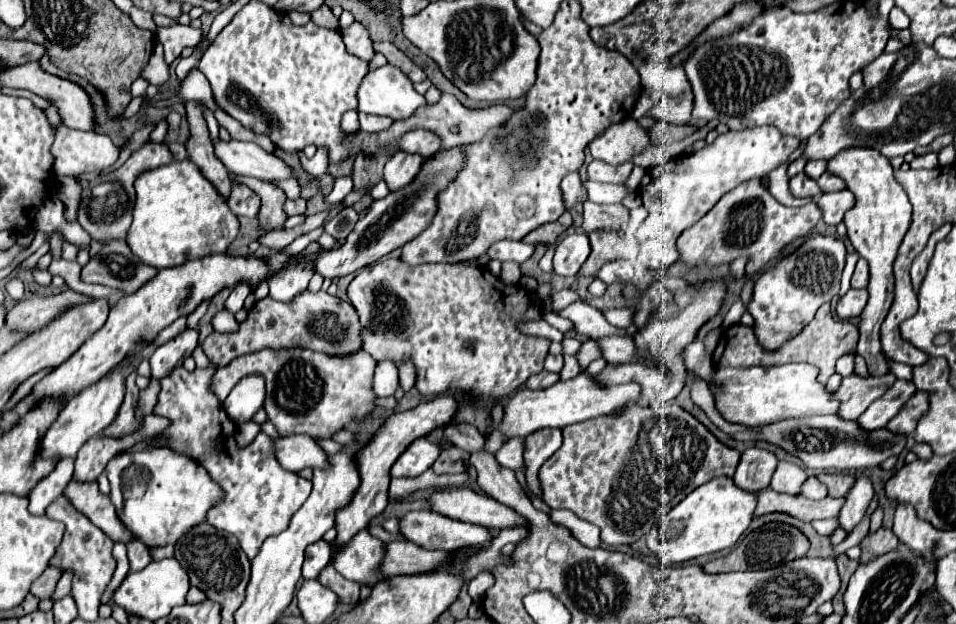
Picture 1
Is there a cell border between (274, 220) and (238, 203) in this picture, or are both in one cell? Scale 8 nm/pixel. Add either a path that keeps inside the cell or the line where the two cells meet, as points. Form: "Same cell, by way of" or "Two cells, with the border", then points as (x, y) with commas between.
Two cells, with the border (234, 182), (244, 183), (261, 198), (261, 206), (259, 213), (257, 213), (257, 218)

